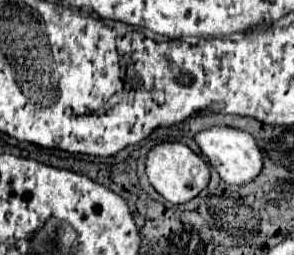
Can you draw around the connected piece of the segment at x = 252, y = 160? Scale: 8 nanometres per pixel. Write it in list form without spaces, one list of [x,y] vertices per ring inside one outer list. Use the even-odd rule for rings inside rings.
[[[212,126],[208,130],[196,132],[194,140],[200,146],[202,154],[208,158],[210,166],[220,174],[220,178],[226,184],[240,186],[240,184],[250,182],[252,178],[256,178],[256,174],[260,174],[260,170],[262,170],[260,150],[258,150],[254,138],[244,130],[238,130],[234,126]]]

